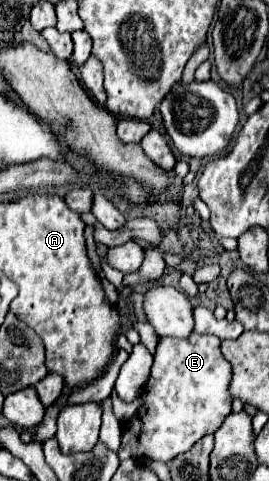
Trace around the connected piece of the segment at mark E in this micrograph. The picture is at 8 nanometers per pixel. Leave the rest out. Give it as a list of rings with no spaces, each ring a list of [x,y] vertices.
[[[193,333],[189,339],[169,339],[161,337],[155,363],[151,367],[151,377],[143,391],[143,407],[131,419],[127,429],[123,431],[123,447],[119,451],[119,459],[149,455],[157,461],[171,461],[175,455],[185,453],[195,441],[199,441],[207,433],[215,433],[225,417],[231,413],[231,395],[227,385],[231,381],[231,365],[223,359],[219,349],[219,339],[213,335],[197,335]]]

